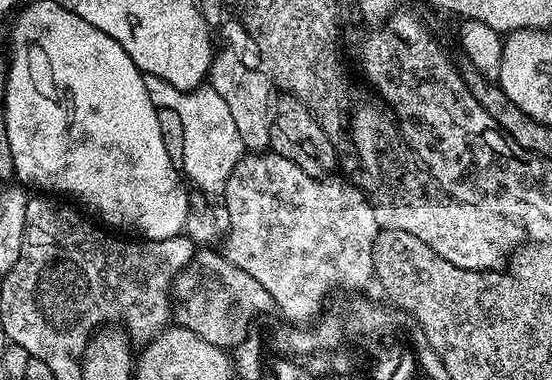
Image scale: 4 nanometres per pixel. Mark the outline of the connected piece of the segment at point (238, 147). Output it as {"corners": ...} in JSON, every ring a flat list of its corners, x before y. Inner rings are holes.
{"corners":[[149,73,144,74,144,82,146,83,146,95,150,95,152,104,157,109,178,111,178,116,182,119,182,132,184,138,186,138,186,148,182,150,183,176,189,182,192,180,196,184,195,188,205,195,223,194,234,167,240,162,240,158,245,156,246,148,242,143,242,135,238,135,238,127,230,116,230,107,226,107,222,95,218,95,218,91,214,91,212,86,207,83,201,85,198,89,179,89,170,83,166,83,158,75,150,75]]}

